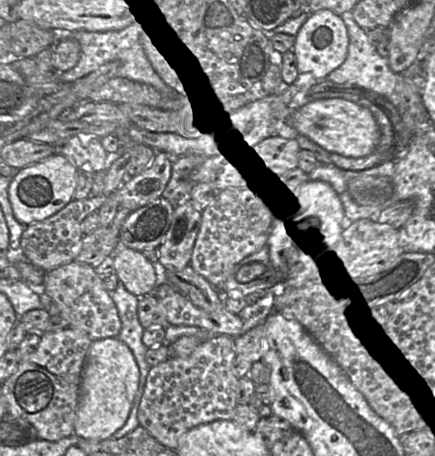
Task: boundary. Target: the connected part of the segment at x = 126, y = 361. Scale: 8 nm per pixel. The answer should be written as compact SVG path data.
M117 337L92 341L81 375L74 433L78 438L106 440L127 421L139 386L140 371L130 348Z

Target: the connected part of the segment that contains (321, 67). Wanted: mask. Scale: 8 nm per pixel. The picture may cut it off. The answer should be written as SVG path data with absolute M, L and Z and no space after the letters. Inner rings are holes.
M328 9L310 13L309 18L295 36L292 48L297 60L298 72L310 72L317 80L326 79L329 73L344 63L348 54L348 46L348 30L341 15Z

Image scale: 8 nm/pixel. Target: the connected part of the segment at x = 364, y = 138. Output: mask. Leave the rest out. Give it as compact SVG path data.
M342 98L313 100L290 117L290 124L330 153L345 157L361 158L374 152L381 138L381 132L373 113L352 101Z

